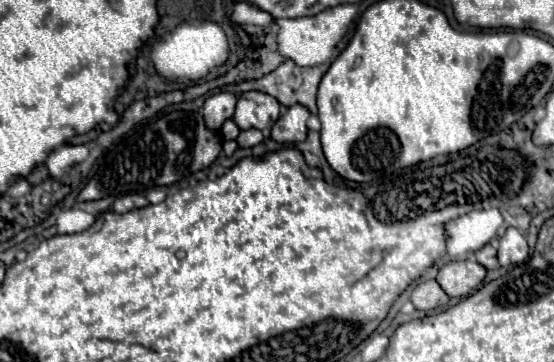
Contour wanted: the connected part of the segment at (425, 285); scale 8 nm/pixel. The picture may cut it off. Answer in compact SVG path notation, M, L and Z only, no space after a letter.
M426 280L416 286L412 292L412 304L418 310L436 310L436 308L446 308L450 302L450 296L440 288L436 280Z

